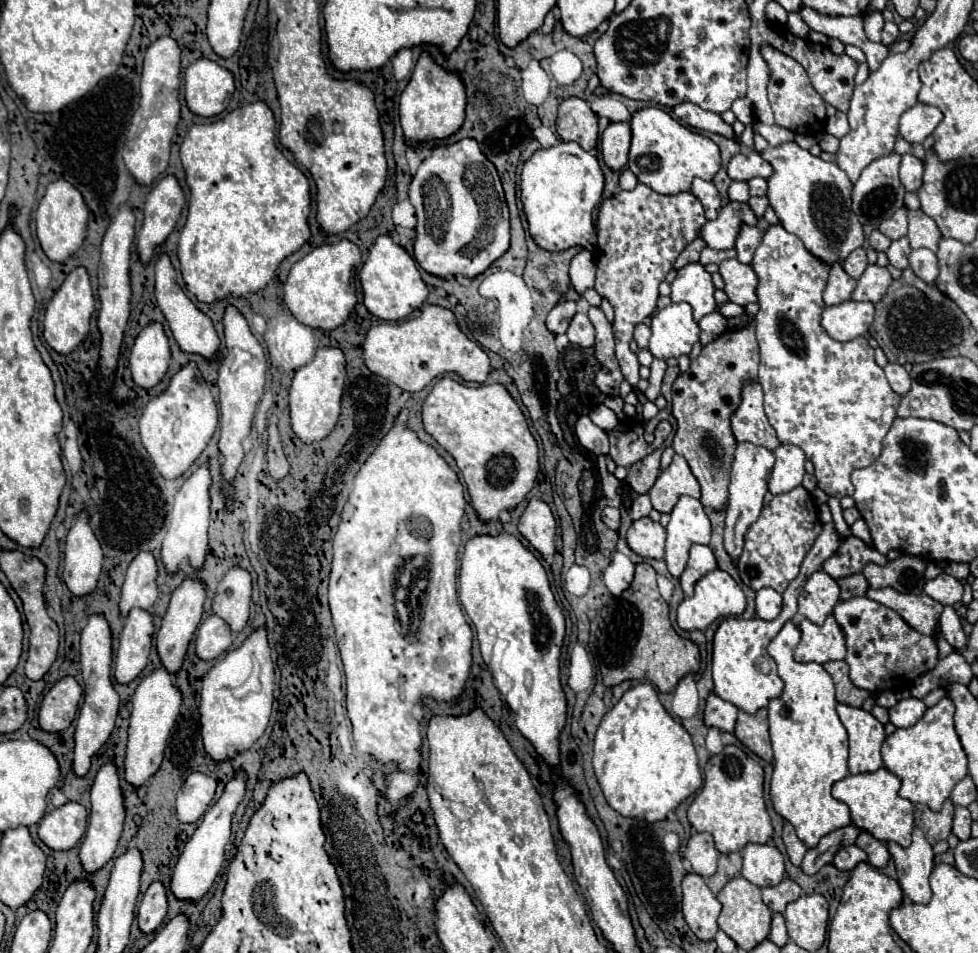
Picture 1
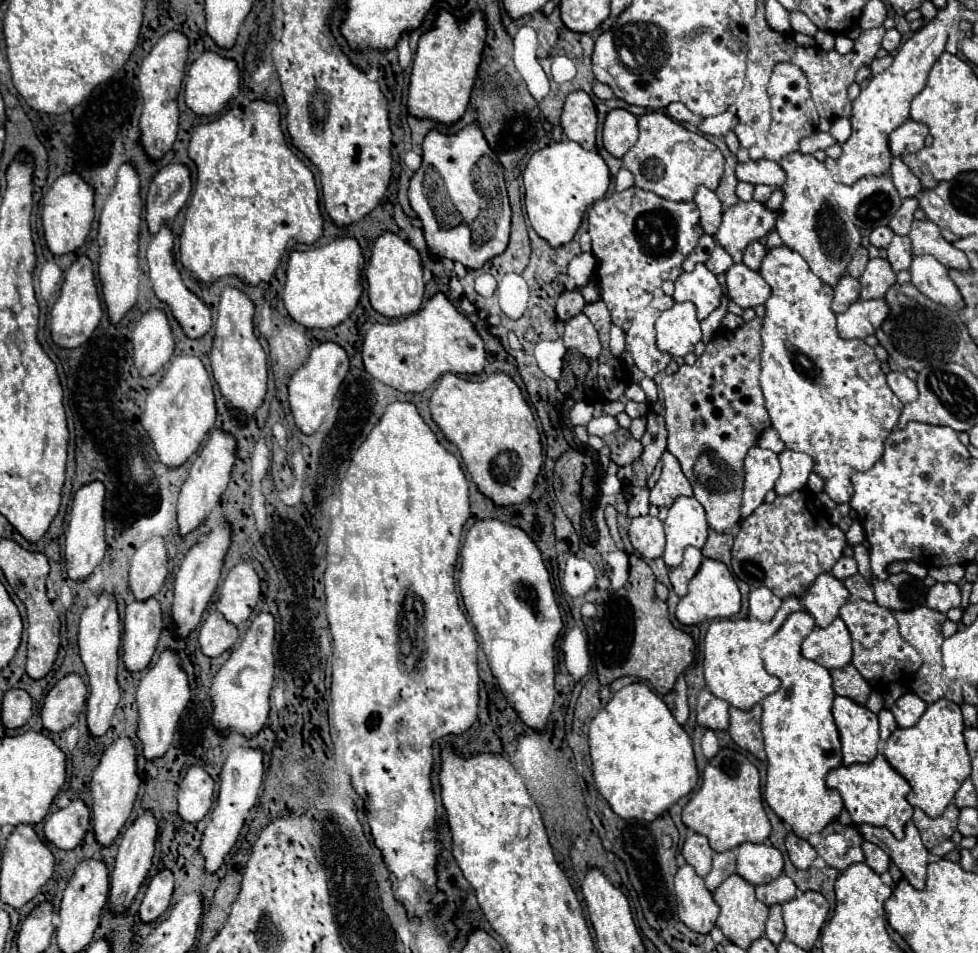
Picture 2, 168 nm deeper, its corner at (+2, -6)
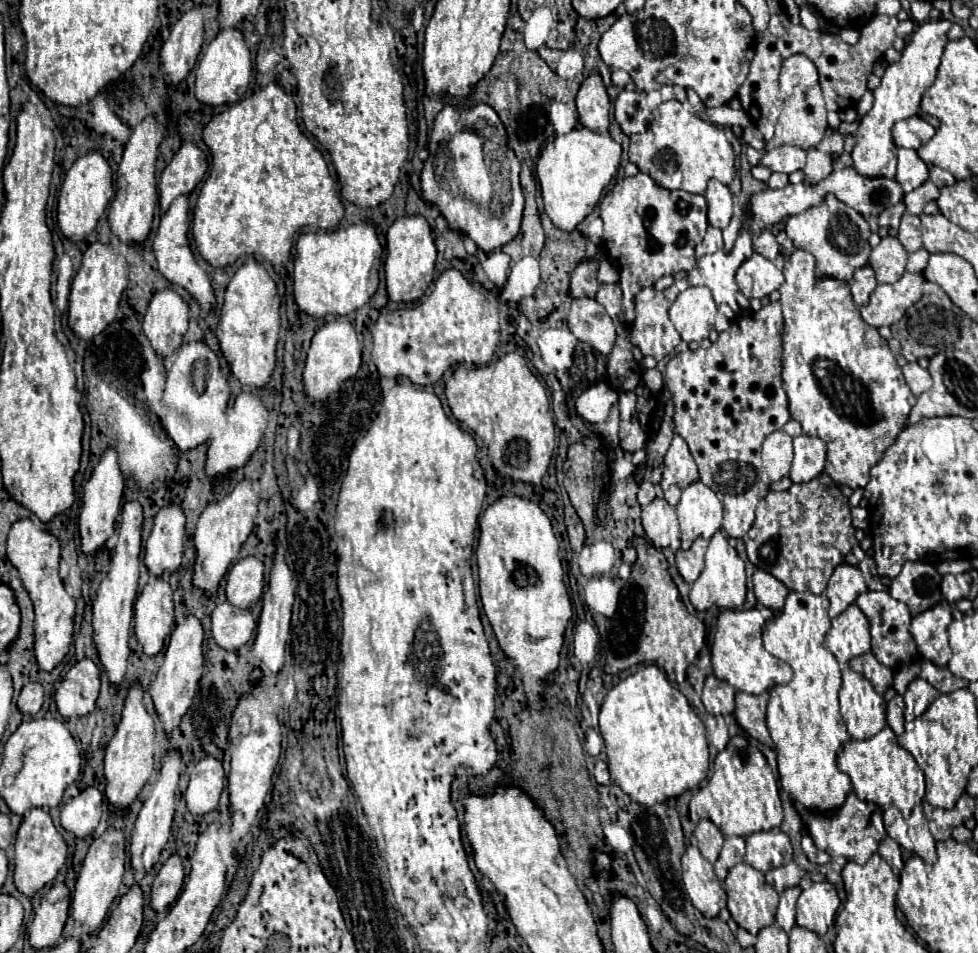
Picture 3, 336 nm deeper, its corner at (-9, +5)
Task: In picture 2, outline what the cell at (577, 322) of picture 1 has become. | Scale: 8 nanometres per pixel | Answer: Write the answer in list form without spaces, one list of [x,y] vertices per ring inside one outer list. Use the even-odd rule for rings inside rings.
[[[583,313],[565,321],[563,343],[565,343],[565,347],[577,349],[585,357],[591,357],[591,359],[595,359],[601,353],[601,343],[599,343],[597,331]]]

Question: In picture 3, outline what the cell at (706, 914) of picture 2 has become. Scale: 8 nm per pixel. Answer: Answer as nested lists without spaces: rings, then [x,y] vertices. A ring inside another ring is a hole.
[[[688,846],[682,856],[682,880],[692,906],[706,918],[718,916],[724,908],[726,894],[712,870],[712,864],[696,846]]]

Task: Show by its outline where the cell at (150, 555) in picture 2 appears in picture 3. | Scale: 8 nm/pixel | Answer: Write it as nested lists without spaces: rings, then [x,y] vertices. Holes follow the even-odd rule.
[[[164,506],[158,510],[150,538],[146,540],[146,546],[144,546],[144,550],[146,550],[144,552],[144,564],[148,566],[148,570],[152,574],[160,574],[160,570],[162,572],[164,570],[174,572],[180,566],[182,550],[184,550],[184,536],[186,536],[184,524],[186,524],[186,518],[184,518],[184,512],[180,506]]]

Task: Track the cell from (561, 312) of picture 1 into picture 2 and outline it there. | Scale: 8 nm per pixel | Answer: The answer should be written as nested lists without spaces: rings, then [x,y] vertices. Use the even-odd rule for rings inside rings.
[[[573,289],[573,291],[565,291],[559,295],[557,305],[555,305],[555,313],[557,313],[559,321],[567,321],[567,319],[575,317],[577,313],[581,313],[583,307],[585,307],[585,299],[581,297],[581,291]]]

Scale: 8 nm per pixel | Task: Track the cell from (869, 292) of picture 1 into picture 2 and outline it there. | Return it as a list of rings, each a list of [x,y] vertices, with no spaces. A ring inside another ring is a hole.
[[[871,259],[865,273],[859,277],[861,299],[881,299],[895,283],[895,273],[887,259]]]

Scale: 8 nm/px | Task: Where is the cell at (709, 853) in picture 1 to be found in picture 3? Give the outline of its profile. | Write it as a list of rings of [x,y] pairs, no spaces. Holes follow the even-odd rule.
[[[700,820],[696,830],[694,830],[696,842],[698,842],[698,850],[700,854],[712,864],[718,858],[718,852],[724,844],[724,834],[710,822],[710,820]]]

